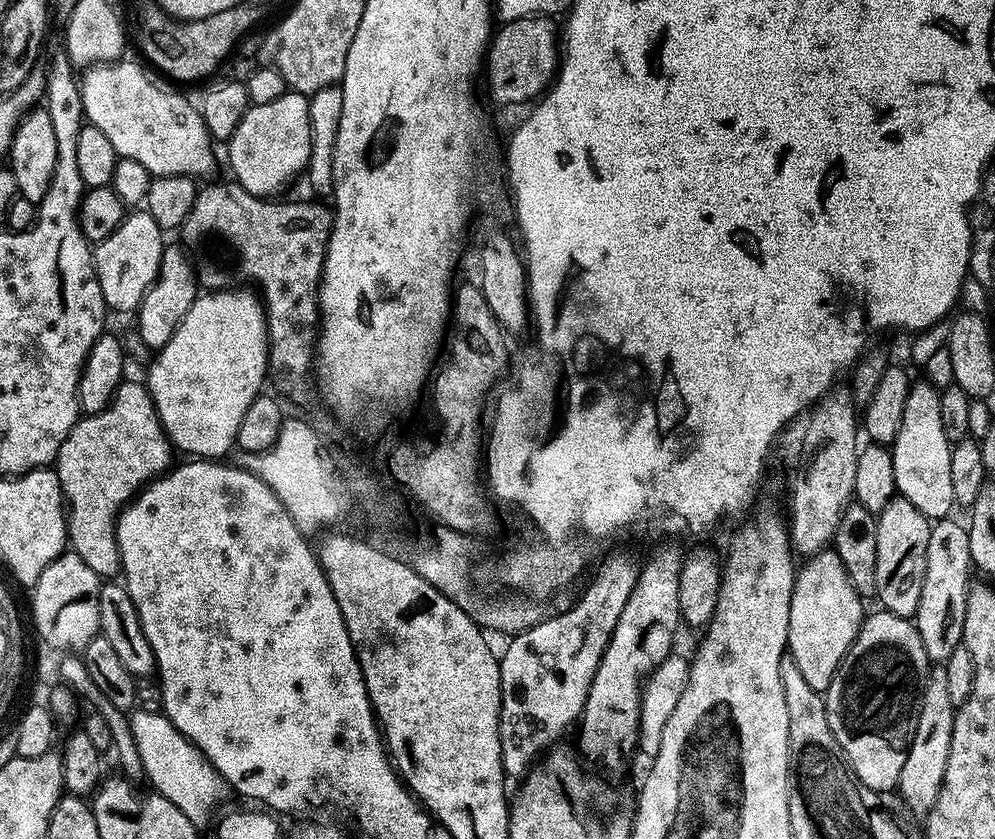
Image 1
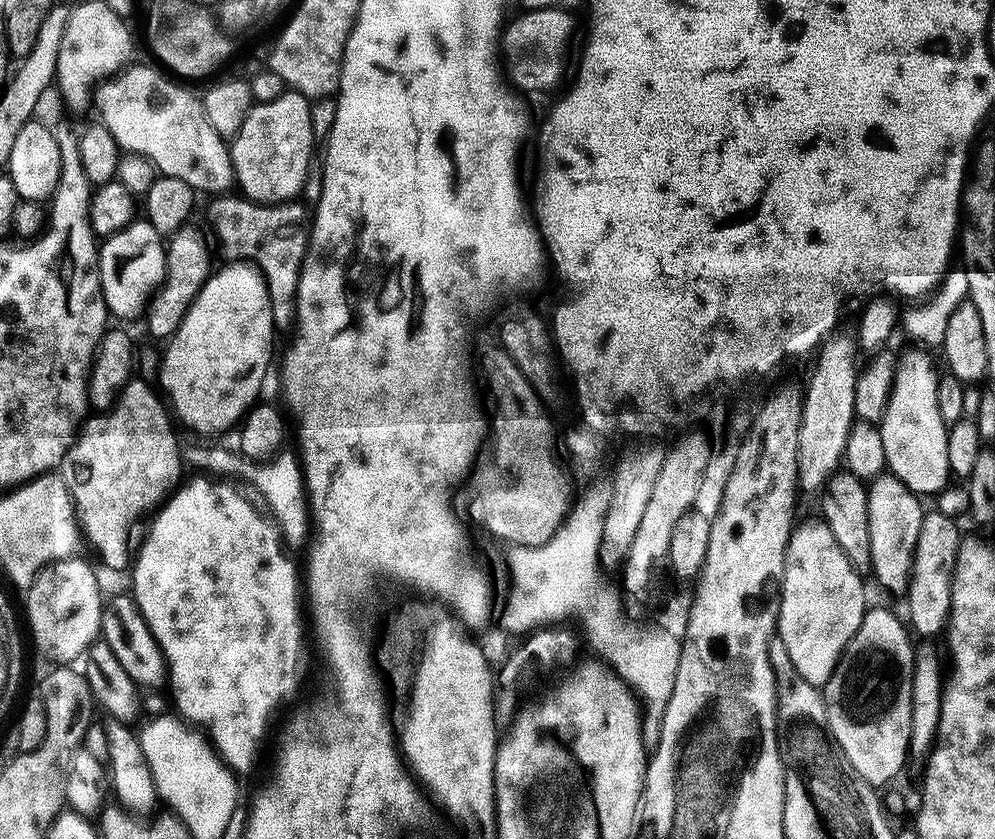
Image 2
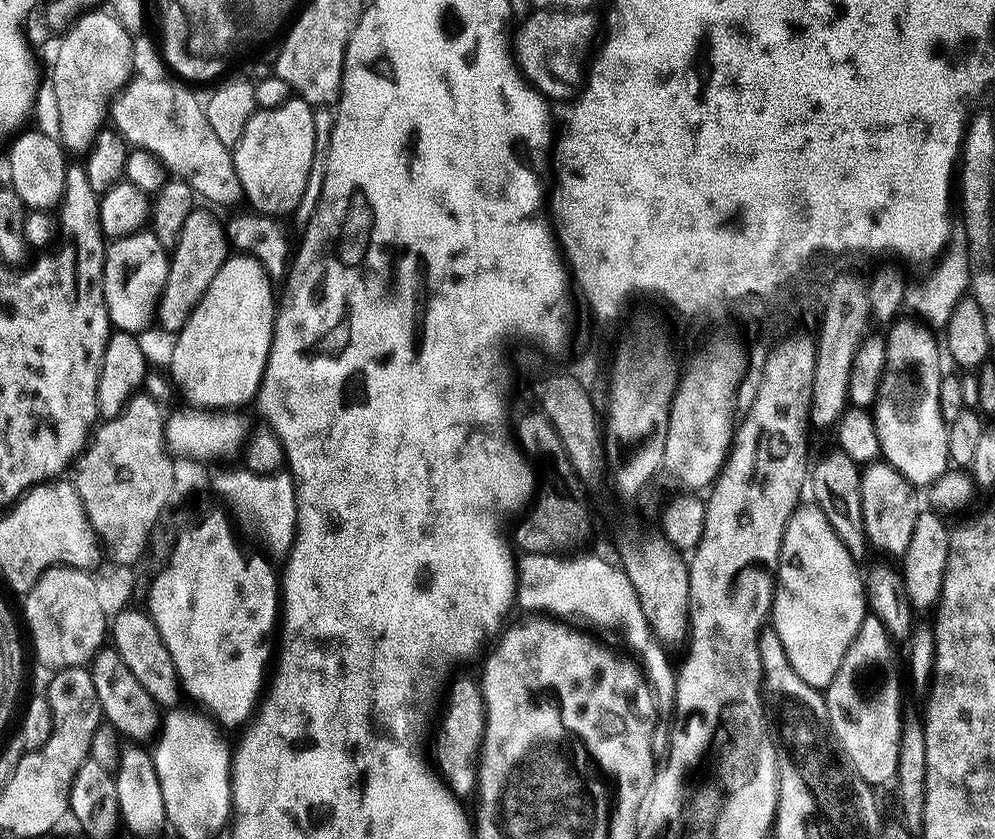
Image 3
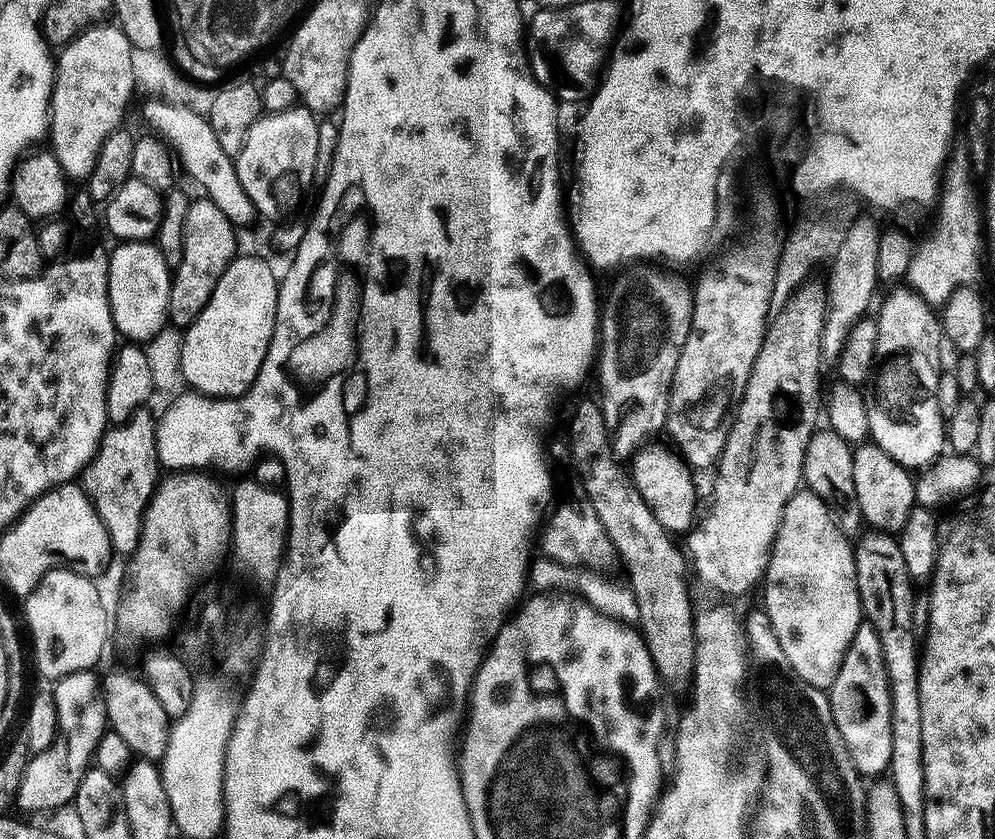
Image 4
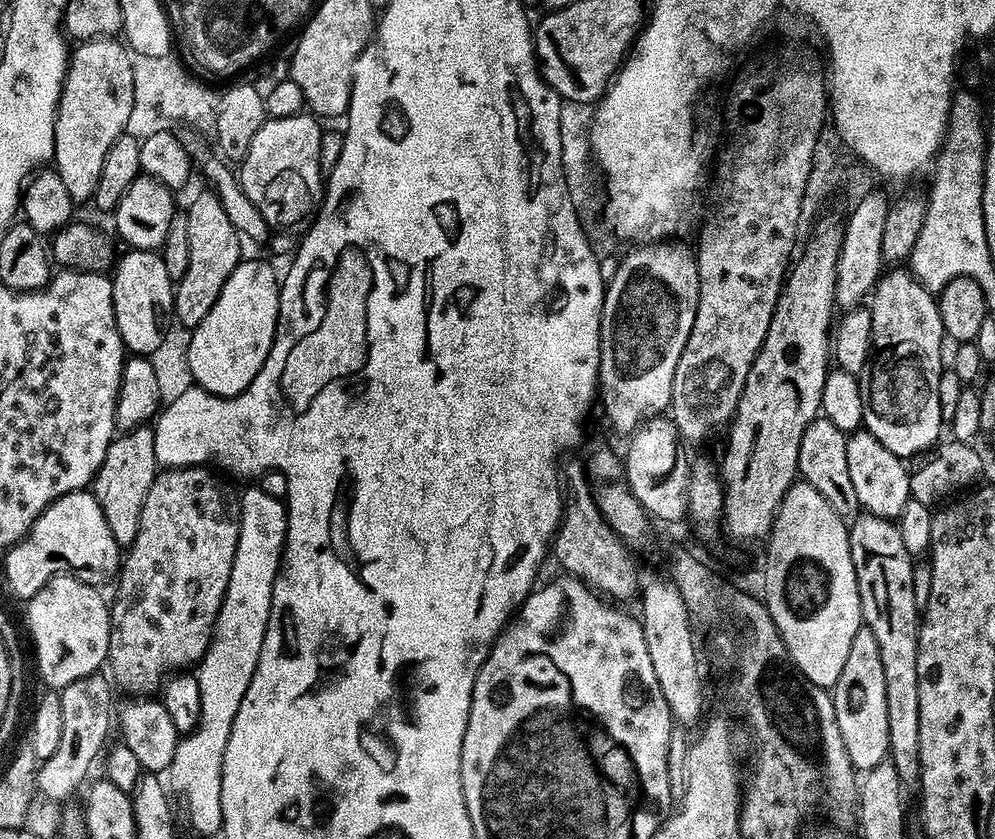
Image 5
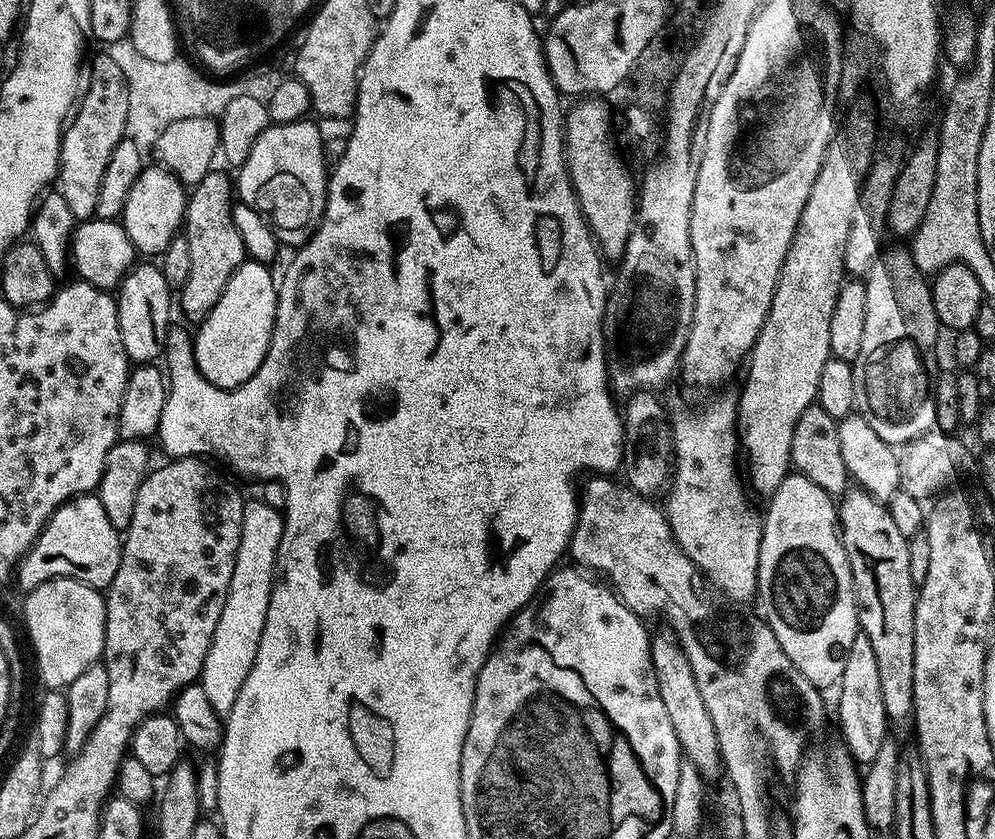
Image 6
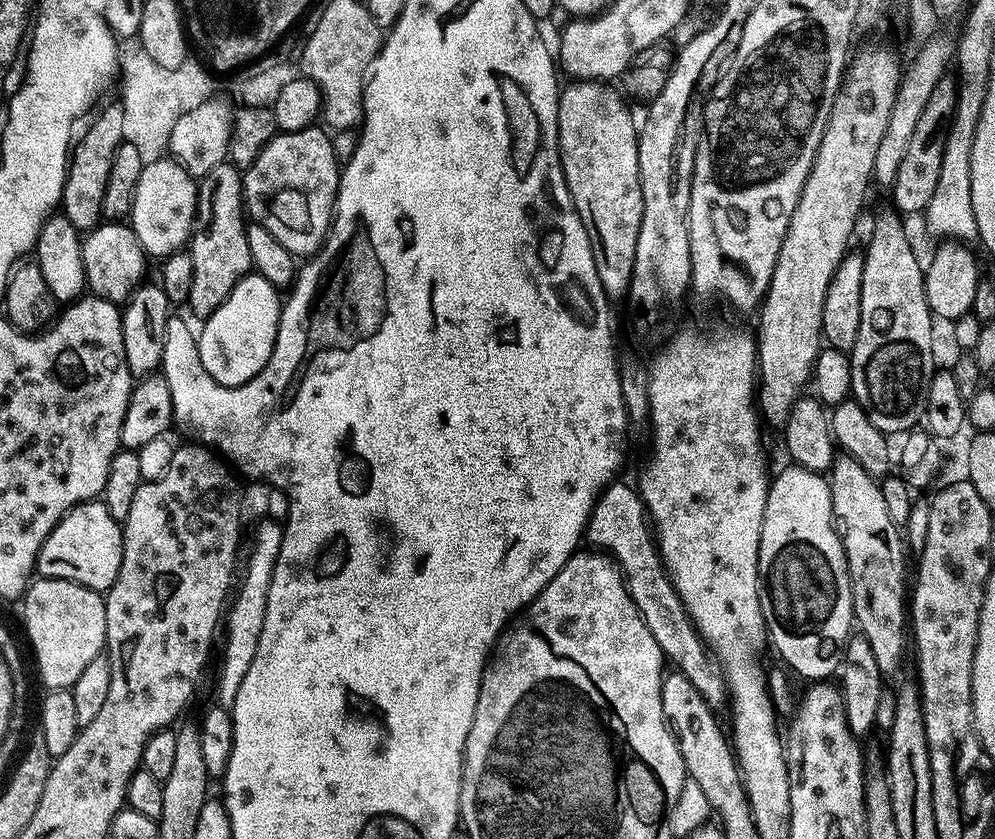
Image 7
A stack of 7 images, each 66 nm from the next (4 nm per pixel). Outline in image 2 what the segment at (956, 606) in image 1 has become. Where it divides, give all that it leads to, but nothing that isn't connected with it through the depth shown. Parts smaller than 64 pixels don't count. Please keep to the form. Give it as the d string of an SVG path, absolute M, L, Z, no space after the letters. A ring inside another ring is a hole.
M937 510L927 511L922 522L921 536L915 550L911 584L906 593L908 600L907 623L917 637L936 636L948 626L948 615L952 613L952 575L960 549L962 533L958 522Z

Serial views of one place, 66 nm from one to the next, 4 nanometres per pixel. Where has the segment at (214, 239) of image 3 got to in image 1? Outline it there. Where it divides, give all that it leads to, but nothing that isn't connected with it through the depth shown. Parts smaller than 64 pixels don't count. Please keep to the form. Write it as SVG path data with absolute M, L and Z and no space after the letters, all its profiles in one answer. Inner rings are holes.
M169 243L160 259L160 273L156 281L146 290L139 308L134 313L136 332L140 340L151 350L159 350L170 342L174 330L182 322L182 318L190 310L198 295L198 281L193 261L189 253L179 243Z

